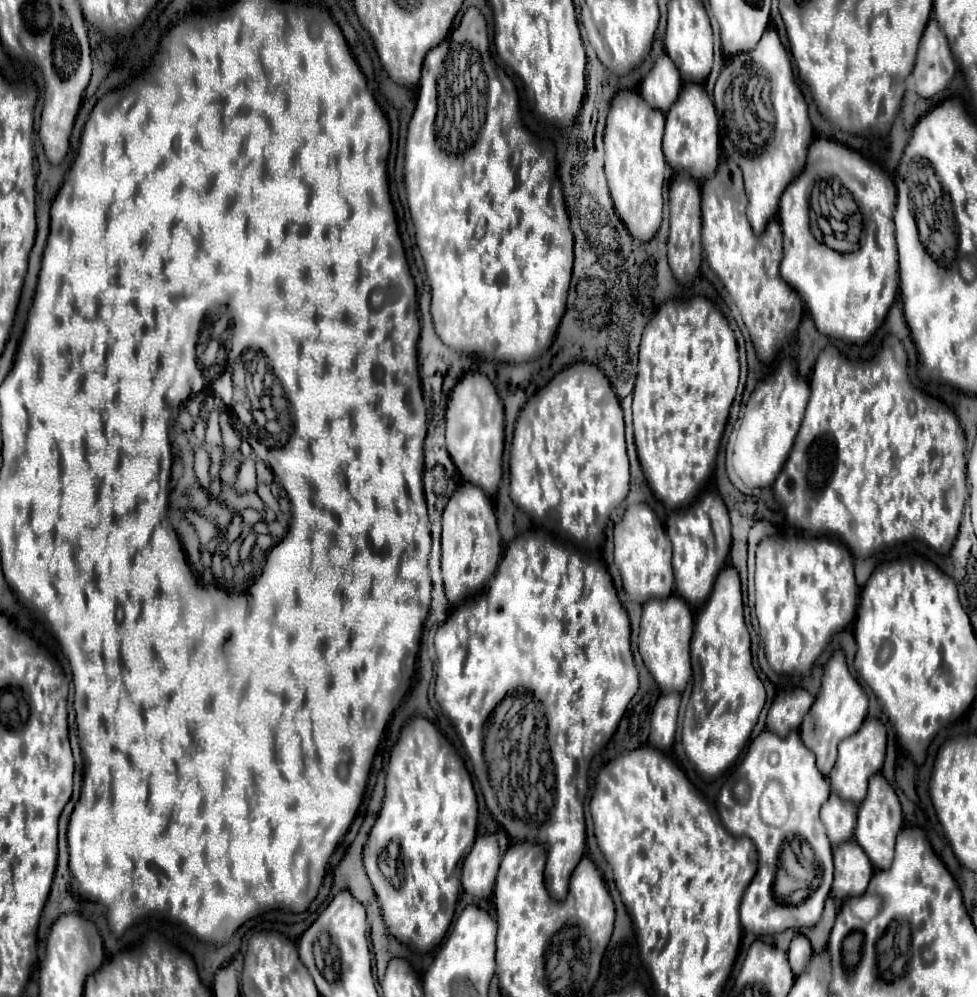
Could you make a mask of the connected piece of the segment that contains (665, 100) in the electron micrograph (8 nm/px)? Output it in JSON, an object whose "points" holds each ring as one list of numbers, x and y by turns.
{"points":[[662,52,660,58,654,62,652,70,648,72,648,76,642,80,640,94,650,106,666,112,678,98,680,88,682,78,676,64,670,60,666,52]]}

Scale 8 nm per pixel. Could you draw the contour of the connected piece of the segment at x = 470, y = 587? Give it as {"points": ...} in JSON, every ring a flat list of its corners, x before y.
{"points":[[464,482,448,500,442,518,442,578,450,604,476,594,494,574,502,556,502,538,490,498,474,484]]}

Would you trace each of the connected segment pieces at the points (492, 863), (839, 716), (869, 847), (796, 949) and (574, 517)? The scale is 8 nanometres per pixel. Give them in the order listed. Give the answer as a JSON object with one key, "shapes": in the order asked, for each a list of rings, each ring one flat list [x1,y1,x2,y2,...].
{"shapes":[[[480,834,464,860,462,886,468,894,488,898,494,890,494,880,500,866,498,838,494,834]],[[838,648,832,652,832,656,828,658,828,662,824,666,820,694,816,696,816,702,812,704,810,712,804,716,802,726,800,726,800,738,806,744,806,748,816,754,816,766,824,776,830,774,830,770,836,762,838,744,844,738,852,736,860,728,866,714,868,714,868,696,862,690,862,686,848,672,846,656]],[[878,772,870,778,866,800,858,806,858,824,856,824,856,830,854,830,854,840,858,840,858,844,870,856,870,862,874,864,876,870,890,868,892,858,894,858,896,834,898,834,900,828,902,828,900,800,898,800,894,788,888,784,888,780]],[[796,934,790,942,788,948,788,960,790,960,790,968,792,972,798,976,798,972,802,972,802,968,806,968,808,960,812,956,812,946,810,940,804,934]],[[574,362,532,396,516,420,510,450,510,496,514,504,532,518,554,516,556,510,556,520,566,534,574,536,578,542,598,546,604,540,604,528,612,510,628,496,628,484,630,466,620,400,596,364]]]}

